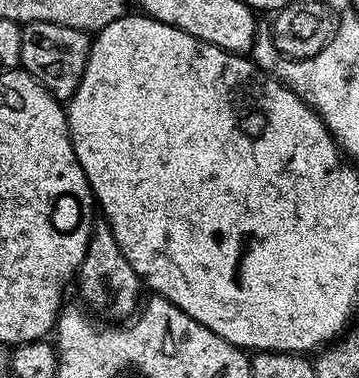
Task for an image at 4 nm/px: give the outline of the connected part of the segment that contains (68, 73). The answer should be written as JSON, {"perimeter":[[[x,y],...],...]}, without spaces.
{"perimeter":[[[51,22],[27,24],[21,30],[20,67],[30,72],[56,100],[68,102],[79,90],[79,82],[87,70],[91,36],[71,26],[59,26]]]}

